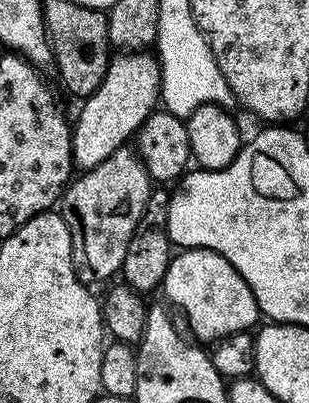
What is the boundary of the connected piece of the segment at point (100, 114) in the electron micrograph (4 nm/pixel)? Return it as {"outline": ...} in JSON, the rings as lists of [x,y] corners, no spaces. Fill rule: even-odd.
{"outline":[[[147,51],[122,52],[115,55],[106,71],[104,81],[91,96],[81,101],[78,121],[72,124],[70,150],[75,169],[95,168],[123,147],[142,127],[159,105],[161,74],[155,55]]]}

